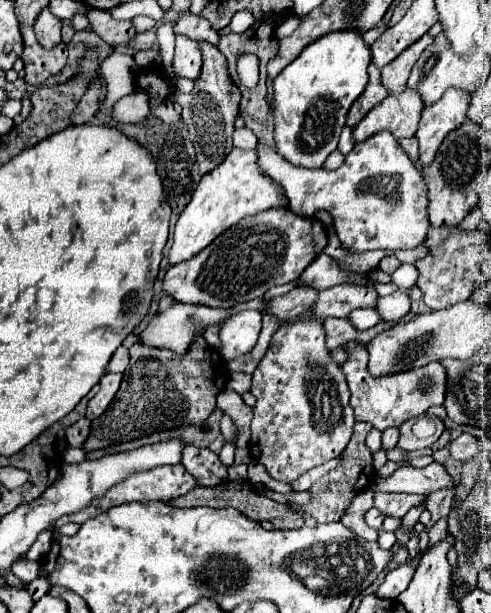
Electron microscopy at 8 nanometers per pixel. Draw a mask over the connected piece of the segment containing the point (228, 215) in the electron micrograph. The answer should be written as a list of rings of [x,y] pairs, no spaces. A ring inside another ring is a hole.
[[[232,149],[230,155],[214,171],[202,177],[196,191],[192,193],[190,203],[182,211],[176,223],[174,243],[168,255],[170,265],[176,265],[180,261],[194,257],[198,251],[210,245],[220,233],[224,233],[228,227],[242,221],[244,217],[256,215],[272,207],[288,207],[288,197],[280,183],[276,183],[274,179],[266,177],[266,173],[260,171],[258,149],[252,149],[252,151]]]

